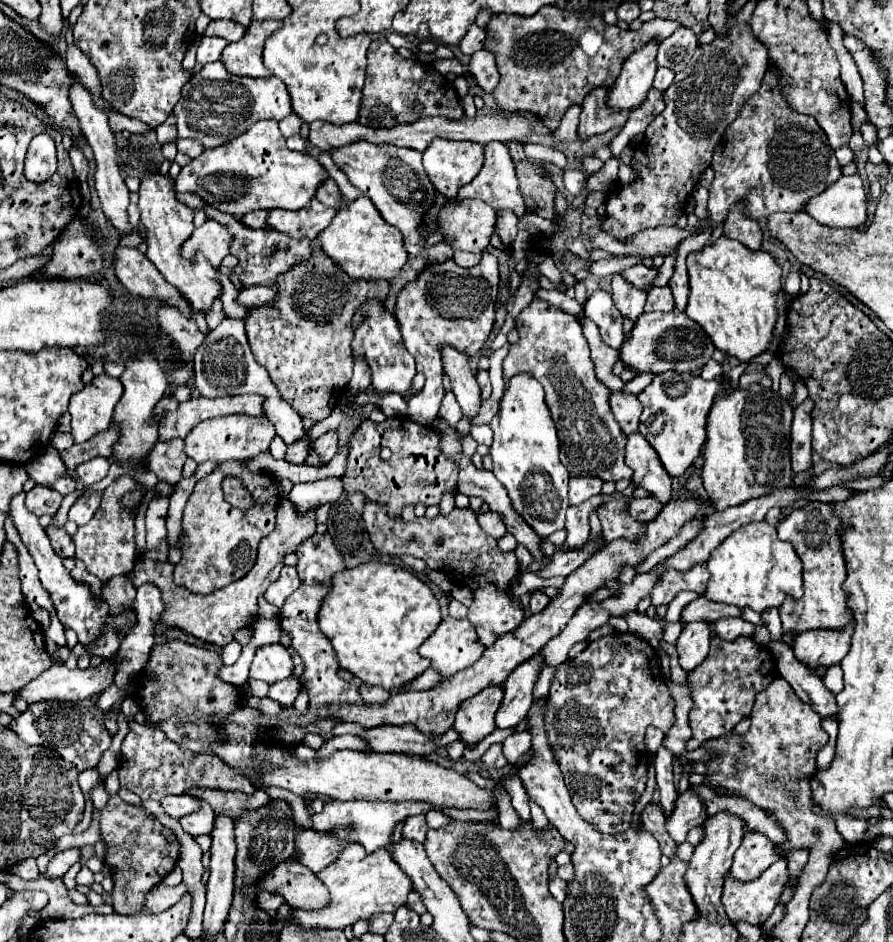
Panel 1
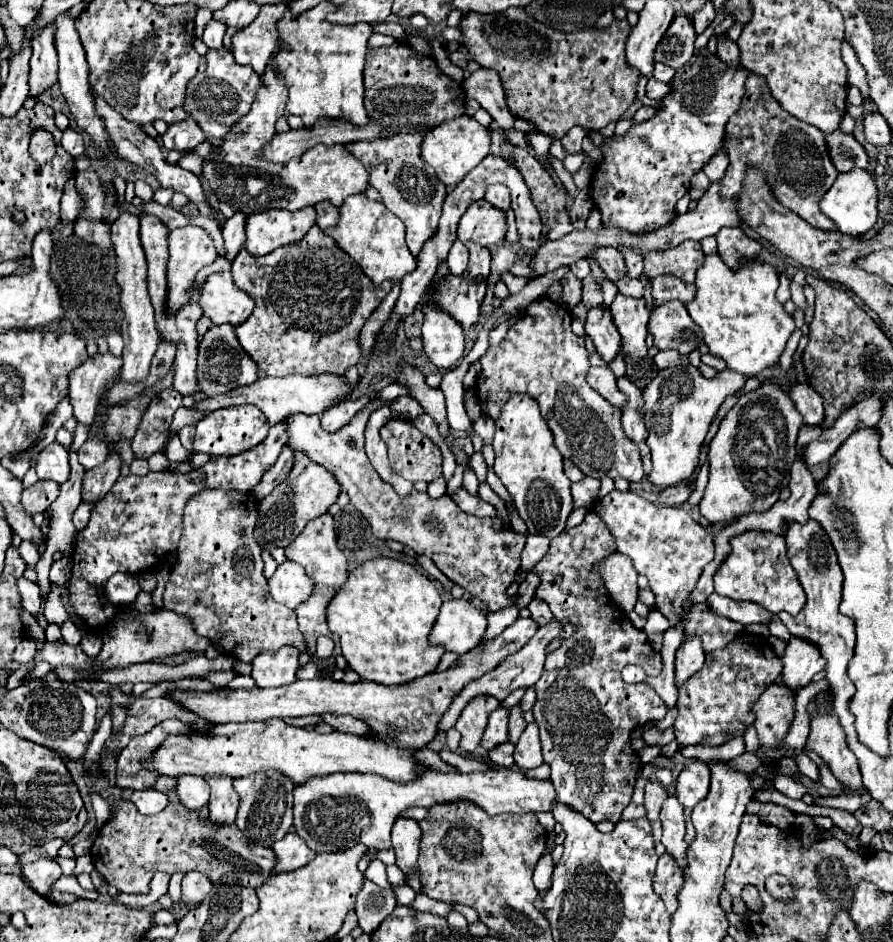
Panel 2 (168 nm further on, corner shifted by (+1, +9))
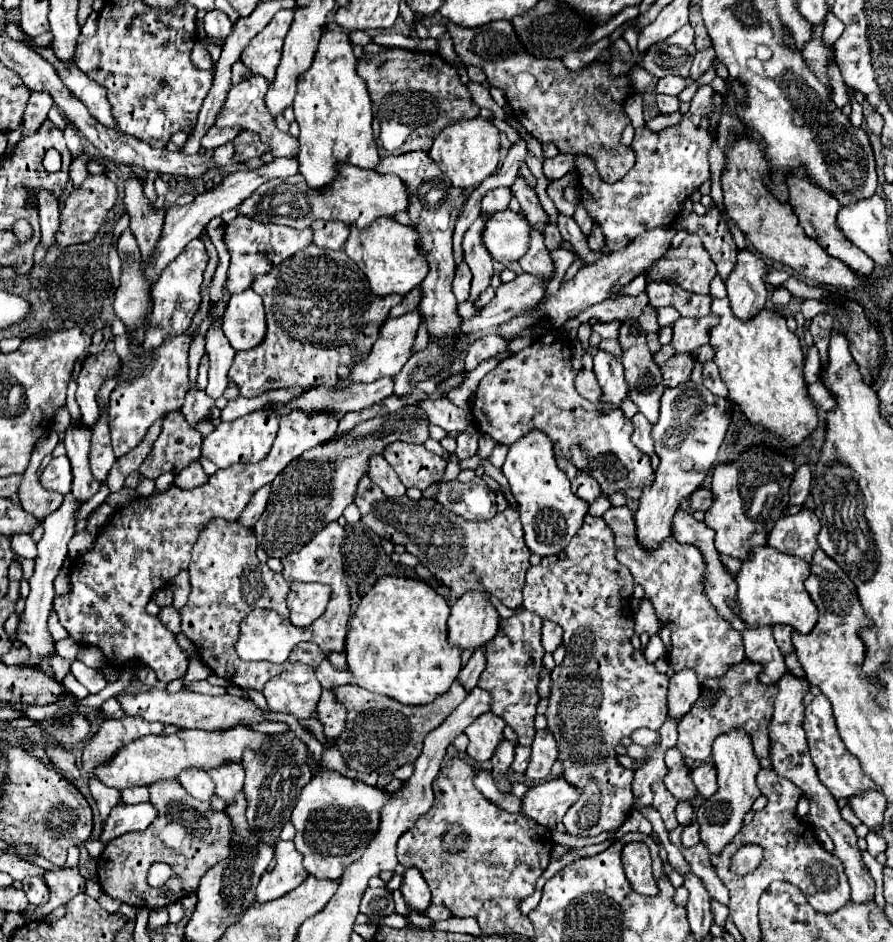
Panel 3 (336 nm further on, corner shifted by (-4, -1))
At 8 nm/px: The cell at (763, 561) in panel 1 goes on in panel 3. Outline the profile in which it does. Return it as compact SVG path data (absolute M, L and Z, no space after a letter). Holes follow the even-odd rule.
M770 546L754 548L748 558L742 562L740 572L734 576L738 584L736 598L730 600L738 608L738 616L750 626L770 626L770 624L788 624L794 630L806 634L814 628L818 610L804 590L804 578L808 576L808 562L794 558L790 554L778 552Z

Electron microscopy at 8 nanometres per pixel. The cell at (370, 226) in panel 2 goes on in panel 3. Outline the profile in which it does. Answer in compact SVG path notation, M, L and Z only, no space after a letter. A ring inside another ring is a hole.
M378 218L370 224L370 228L362 230L350 226L350 238L344 244L344 252L368 276L370 286L378 296L388 294L404 296L410 290L418 288L418 284L426 278L426 260L418 256L416 232L408 226L398 224L394 218Z

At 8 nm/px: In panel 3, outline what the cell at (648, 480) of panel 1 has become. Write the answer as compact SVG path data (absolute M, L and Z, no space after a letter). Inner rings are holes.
M634 414L632 416L632 424L634 424L634 434L632 434L632 442L636 448L640 448L646 454L654 452L654 444L652 444L652 436L650 436L650 428L652 424L646 420L644 414Z

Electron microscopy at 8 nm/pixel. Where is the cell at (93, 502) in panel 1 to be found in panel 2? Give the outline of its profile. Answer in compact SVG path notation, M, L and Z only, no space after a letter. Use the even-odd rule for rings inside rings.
M111 454L101 466L97 466L97 470L85 472L83 500L85 502L101 500L109 492L113 482L117 482L119 468L121 468L121 458L117 458L117 454Z

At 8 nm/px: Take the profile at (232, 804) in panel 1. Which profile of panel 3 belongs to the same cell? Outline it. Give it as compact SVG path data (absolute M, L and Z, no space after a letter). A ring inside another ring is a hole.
M126 788L120 792L122 794L122 802L126 804L140 804L140 802L148 802L148 788Z

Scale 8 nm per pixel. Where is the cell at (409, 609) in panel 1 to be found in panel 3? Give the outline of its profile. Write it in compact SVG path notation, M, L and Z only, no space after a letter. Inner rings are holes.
M380 576L368 594L362 596L354 616L350 618L350 628L346 636L346 658L348 670L354 674L356 684L390 696L402 704L428 704L438 694L446 692L460 672L460 648L454 648L446 640L446 620L450 616L448 602L434 592L424 580L400 578L400 576Z

